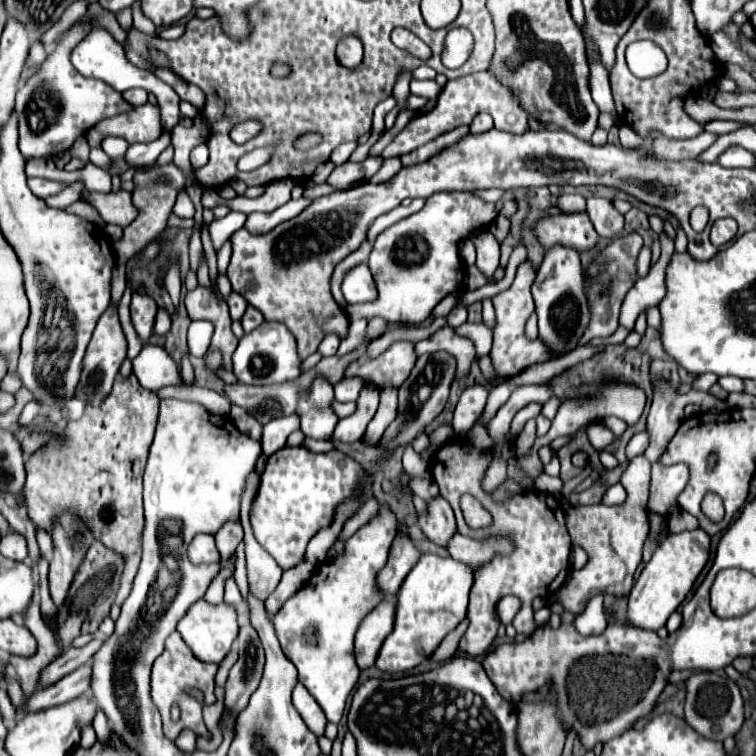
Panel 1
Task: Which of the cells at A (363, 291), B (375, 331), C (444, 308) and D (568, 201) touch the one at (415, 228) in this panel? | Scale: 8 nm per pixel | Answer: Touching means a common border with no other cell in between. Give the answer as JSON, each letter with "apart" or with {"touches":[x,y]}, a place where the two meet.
{"A":{"touches":[374,283]},"B":{"touches":[379,317]},"C":{"touches":[441,300]},"D":"apart"}

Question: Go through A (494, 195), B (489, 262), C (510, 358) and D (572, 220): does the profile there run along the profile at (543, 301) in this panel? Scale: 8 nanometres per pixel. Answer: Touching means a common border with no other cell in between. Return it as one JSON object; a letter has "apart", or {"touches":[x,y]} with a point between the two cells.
{"A":"apart","B":"apart","C":{"touches":[531,293]},"D":{"touches":[564,246]}}

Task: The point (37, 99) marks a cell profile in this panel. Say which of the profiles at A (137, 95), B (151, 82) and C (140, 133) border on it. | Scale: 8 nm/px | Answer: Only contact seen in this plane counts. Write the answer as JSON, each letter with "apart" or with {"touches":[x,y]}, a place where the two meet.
{"A":{"touches":[125,100]},"B":{"touches":[86,76]},"C":{"touches":[107,117]}}

